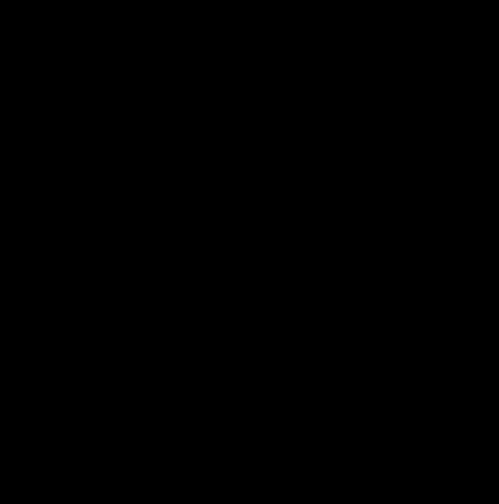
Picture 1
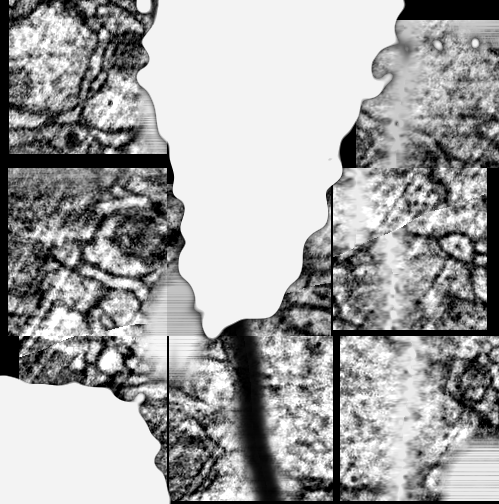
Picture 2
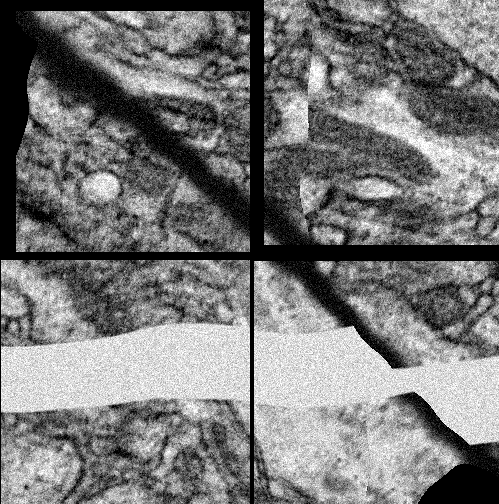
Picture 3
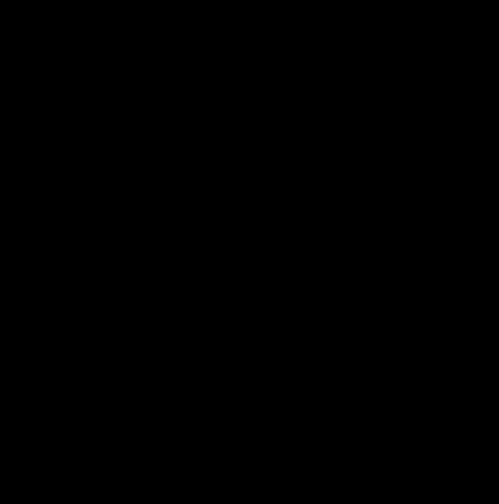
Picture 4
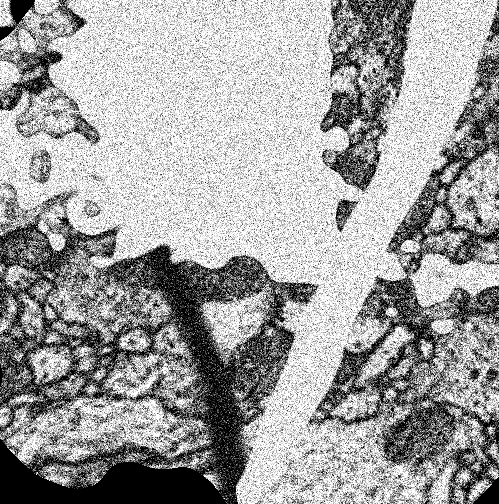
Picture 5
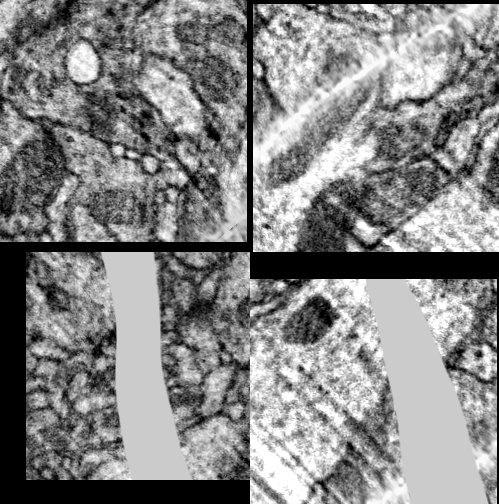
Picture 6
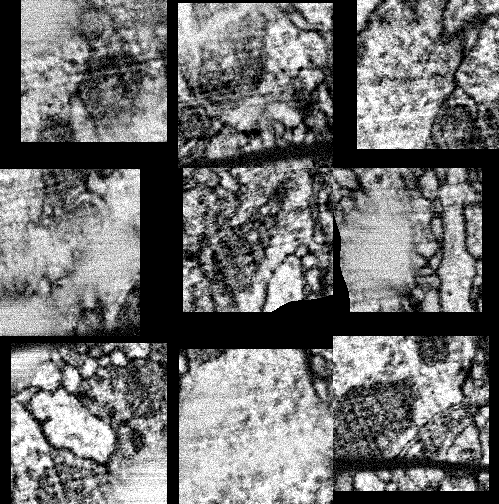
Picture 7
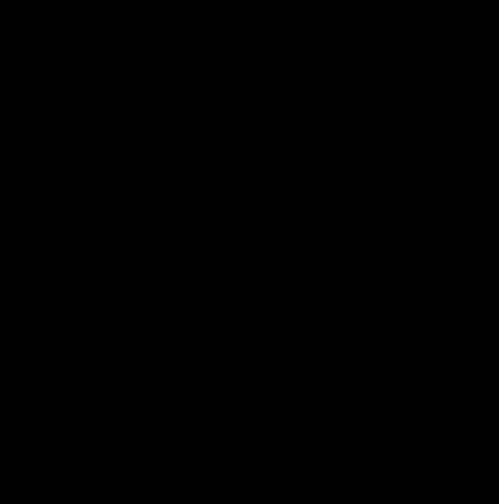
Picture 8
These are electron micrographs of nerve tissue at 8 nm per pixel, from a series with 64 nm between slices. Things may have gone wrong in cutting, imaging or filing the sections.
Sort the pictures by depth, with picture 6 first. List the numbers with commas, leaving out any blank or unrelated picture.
6, 3, 7, 5, 2

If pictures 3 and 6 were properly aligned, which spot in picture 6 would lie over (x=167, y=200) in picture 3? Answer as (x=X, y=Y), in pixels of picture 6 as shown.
(x=71, y=127)

